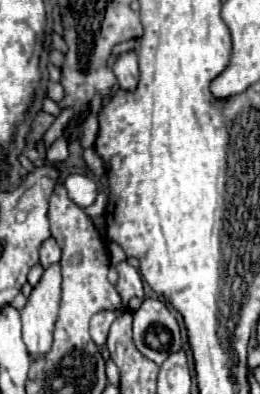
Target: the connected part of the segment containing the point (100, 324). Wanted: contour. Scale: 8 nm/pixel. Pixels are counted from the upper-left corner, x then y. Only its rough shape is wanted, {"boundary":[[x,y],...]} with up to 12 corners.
{"boundary":[[99,312],[91,318],[91,338],[103,346],[119,312]]}

